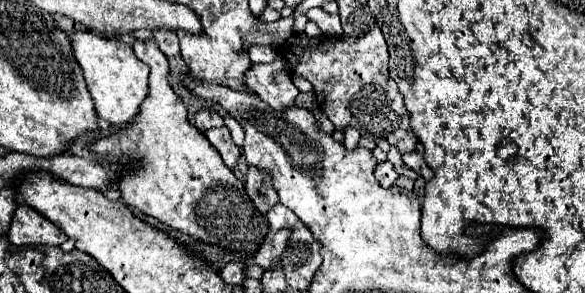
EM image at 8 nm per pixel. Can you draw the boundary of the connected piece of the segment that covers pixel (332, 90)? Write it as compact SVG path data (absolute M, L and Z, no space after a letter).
M373 27L365 37L319 37L307 39L303 33L295 33L279 53L289 61L293 75L305 77L313 89L321 111L333 121L337 129L355 127L361 137L387 139L403 155L415 151L417 135L409 127L409 115L403 107L403 95L397 83L389 77L389 53L387 43L379 27Z

